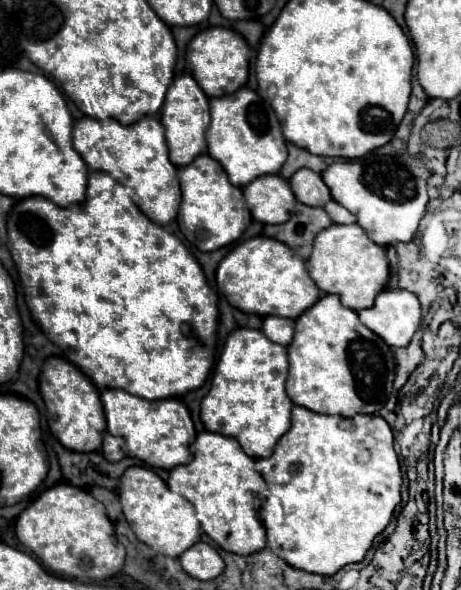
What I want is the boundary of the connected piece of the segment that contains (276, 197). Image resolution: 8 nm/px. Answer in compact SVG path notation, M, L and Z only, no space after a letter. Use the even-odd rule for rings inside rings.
M263 175L243 187L245 203L259 223L285 223L297 203L289 181L281 175Z

